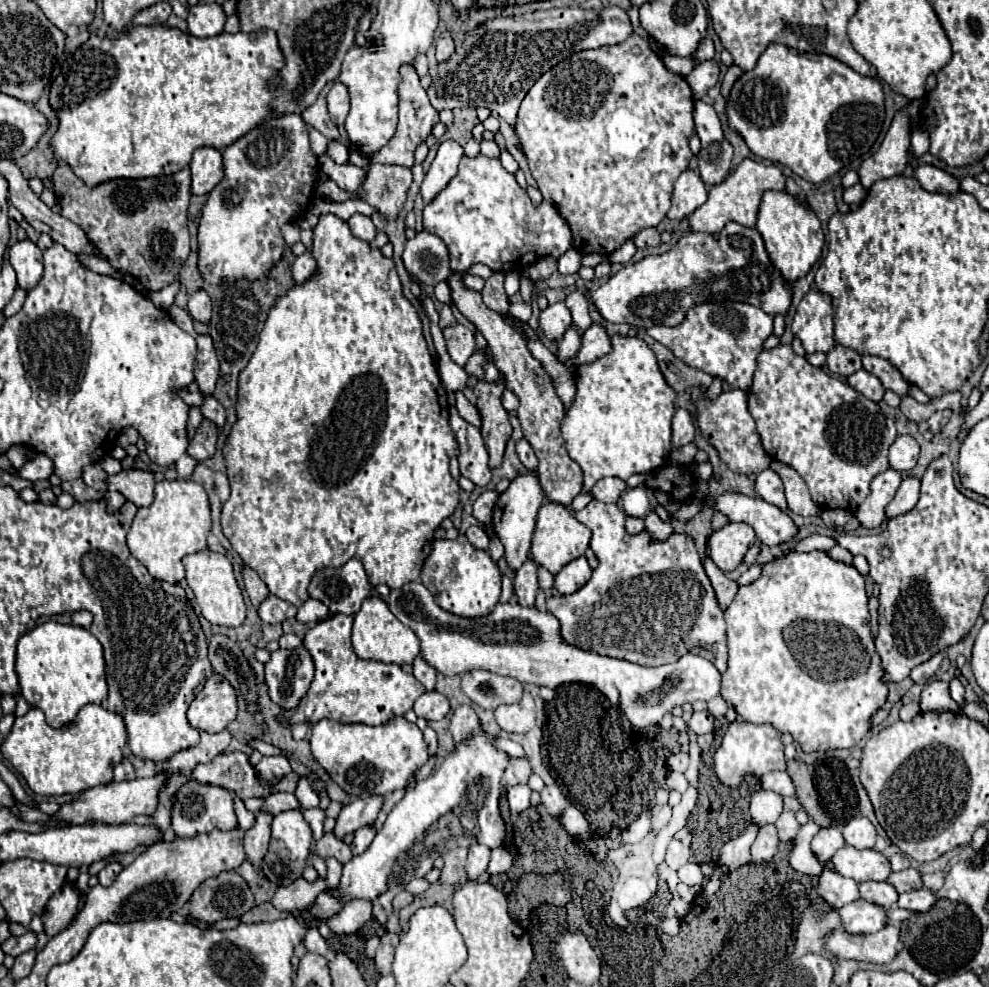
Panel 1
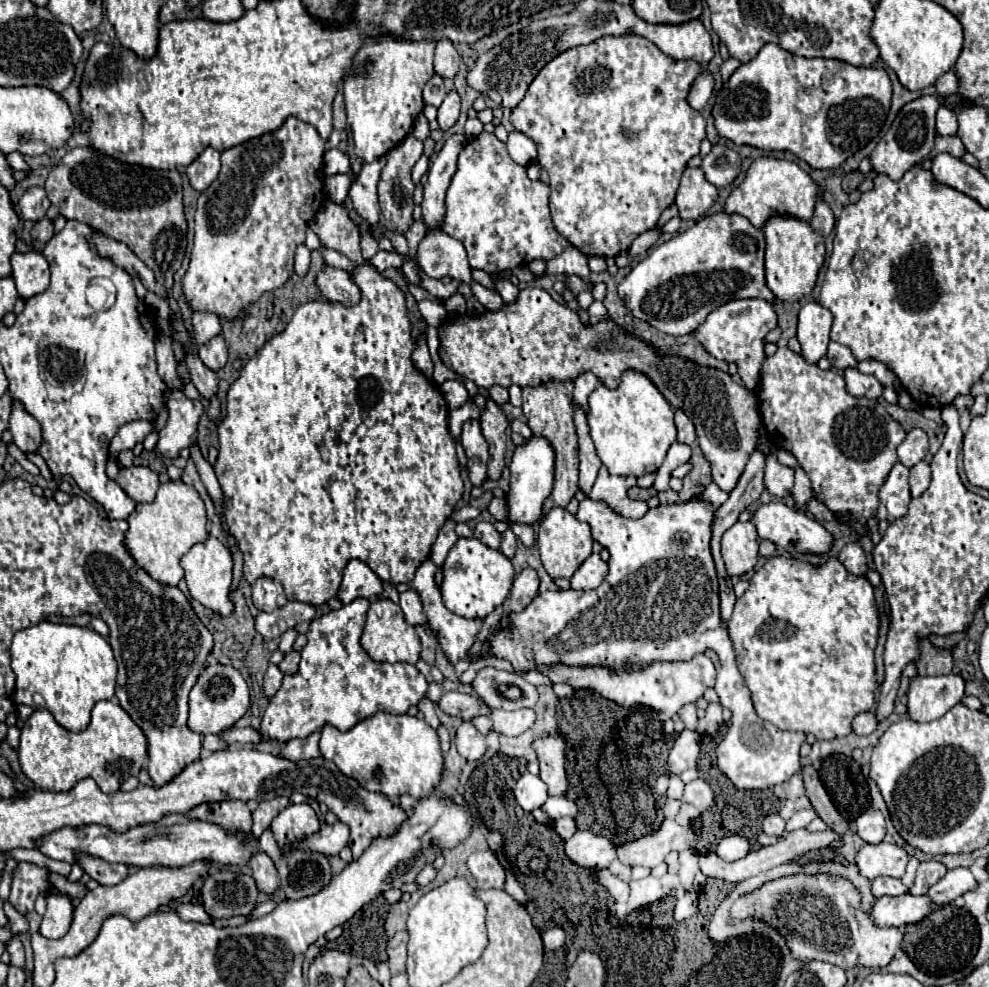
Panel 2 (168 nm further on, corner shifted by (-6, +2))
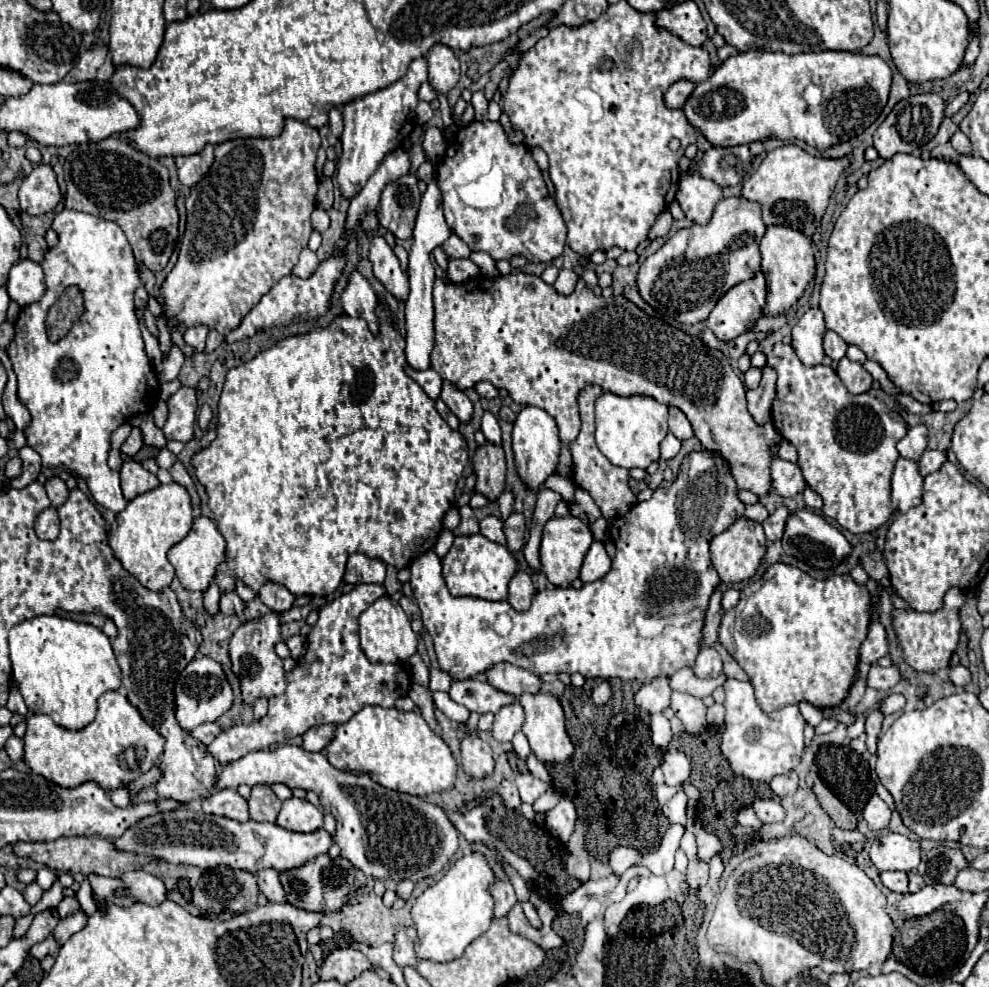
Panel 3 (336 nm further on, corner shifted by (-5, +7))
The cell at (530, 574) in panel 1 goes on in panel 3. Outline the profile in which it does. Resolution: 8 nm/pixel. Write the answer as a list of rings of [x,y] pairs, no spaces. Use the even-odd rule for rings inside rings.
[[[519,570],[519,572],[513,576],[513,580],[509,582],[509,598],[507,598],[507,602],[509,602],[515,610],[523,612],[523,610],[529,610],[533,596],[535,596],[535,588],[533,588],[531,574]]]

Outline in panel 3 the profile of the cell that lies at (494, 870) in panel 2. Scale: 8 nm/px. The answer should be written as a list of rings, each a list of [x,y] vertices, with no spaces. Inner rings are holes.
[[[495,876],[493,884],[489,886],[489,892],[491,892],[493,900],[495,900],[495,918],[507,916],[511,906],[517,902],[513,884],[509,880],[501,880],[499,876]]]

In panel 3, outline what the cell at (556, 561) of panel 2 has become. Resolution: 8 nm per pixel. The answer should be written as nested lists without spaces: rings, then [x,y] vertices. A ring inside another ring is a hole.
[[[553,516],[551,520],[547,520],[547,524],[543,528],[543,540],[541,540],[541,570],[545,572],[549,582],[555,586],[561,586],[561,588],[569,588],[571,580],[575,580],[579,576],[579,568],[583,564],[583,558],[585,558],[591,542],[593,542],[593,536],[589,532],[589,526],[583,524],[579,518]]]

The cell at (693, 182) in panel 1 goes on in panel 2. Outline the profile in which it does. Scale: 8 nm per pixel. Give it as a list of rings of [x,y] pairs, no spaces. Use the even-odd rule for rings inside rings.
[[[700,167],[686,169],[682,173],[680,189],[676,193],[676,205],[680,211],[680,219],[698,221],[706,215],[706,211],[716,203],[718,189],[706,181],[704,171]]]

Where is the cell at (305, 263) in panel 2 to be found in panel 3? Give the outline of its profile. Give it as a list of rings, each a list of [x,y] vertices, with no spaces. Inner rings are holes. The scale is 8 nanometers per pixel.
[[[303,248],[303,252],[299,254],[299,260],[297,260],[291,274],[297,278],[309,278],[317,266],[319,266],[319,260],[317,260],[315,252],[311,252],[309,248]]]

